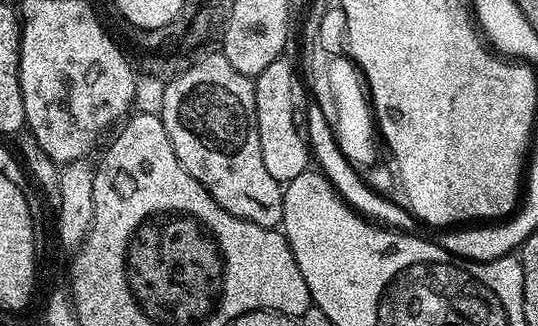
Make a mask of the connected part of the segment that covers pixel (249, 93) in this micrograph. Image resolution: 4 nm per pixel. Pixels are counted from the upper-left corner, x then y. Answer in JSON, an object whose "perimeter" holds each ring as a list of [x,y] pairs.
{"perimeter":[[[213,52],[207,54],[205,58],[198,60],[198,64],[194,64],[194,68],[186,68],[186,72],[182,72],[165,85],[162,104],[160,105],[158,113],[162,124],[166,128],[166,136],[174,148],[174,156],[180,161],[185,172],[207,192],[208,197],[211,198],[217,206],[221,206],[230,216],[241,218],[247,222],[253,222],[259,226],[271,226],[276,228],[281,225],[284,215],[284,186],[278,180],[274,180],[274,178],[266,172],[265,165],[262,164],[260,141],[258,140],[258,134],[256,132],[256,91],[251,77],[235,71],[222,53]]]}

